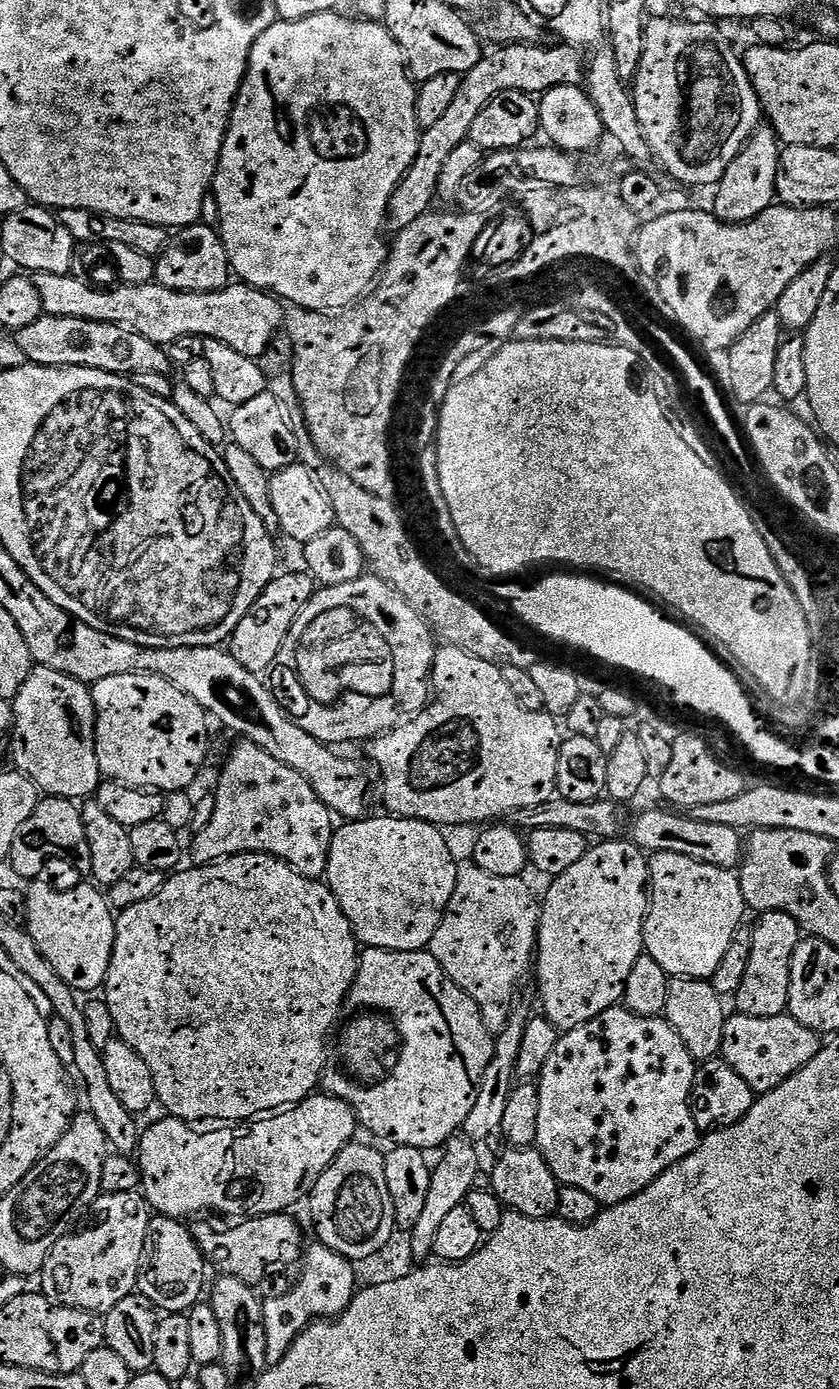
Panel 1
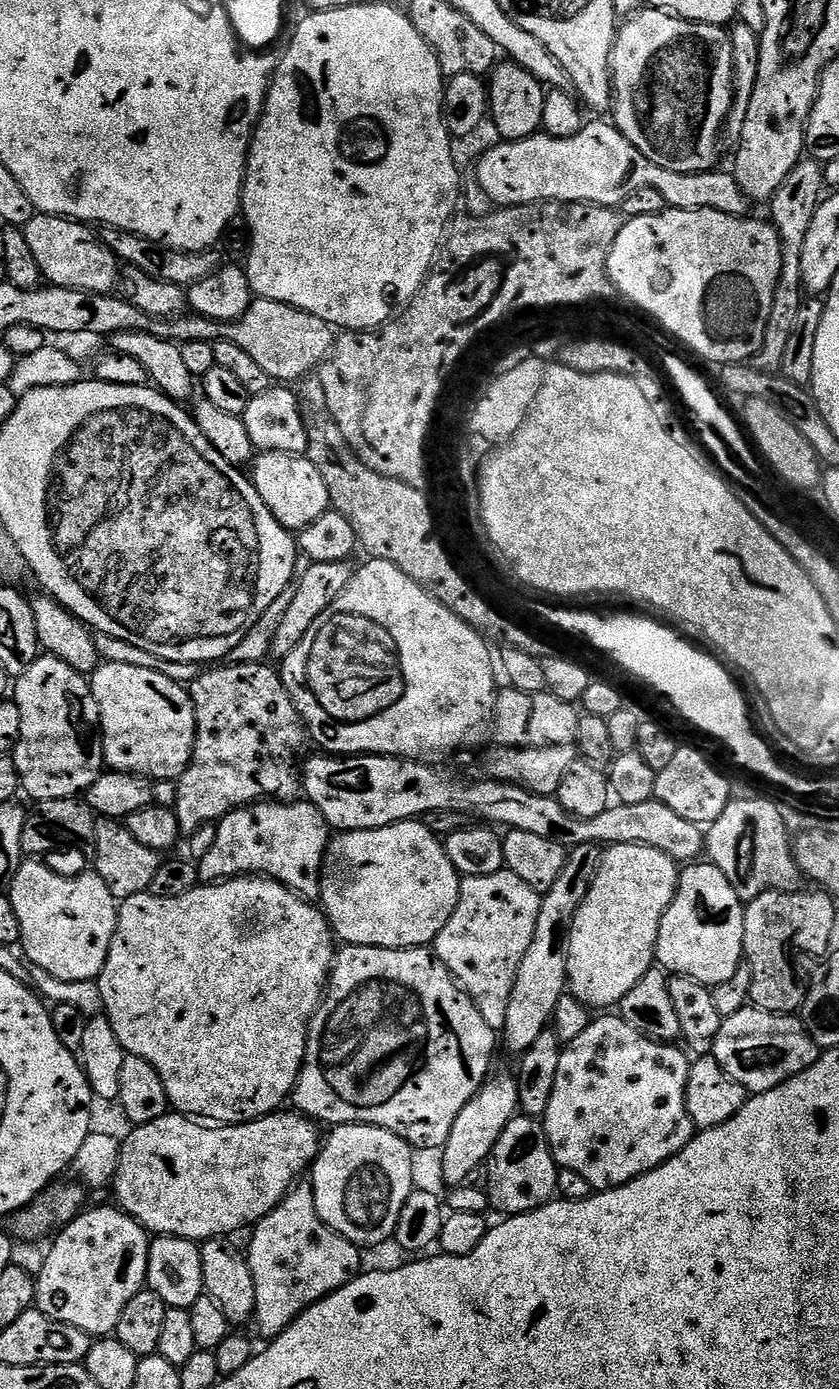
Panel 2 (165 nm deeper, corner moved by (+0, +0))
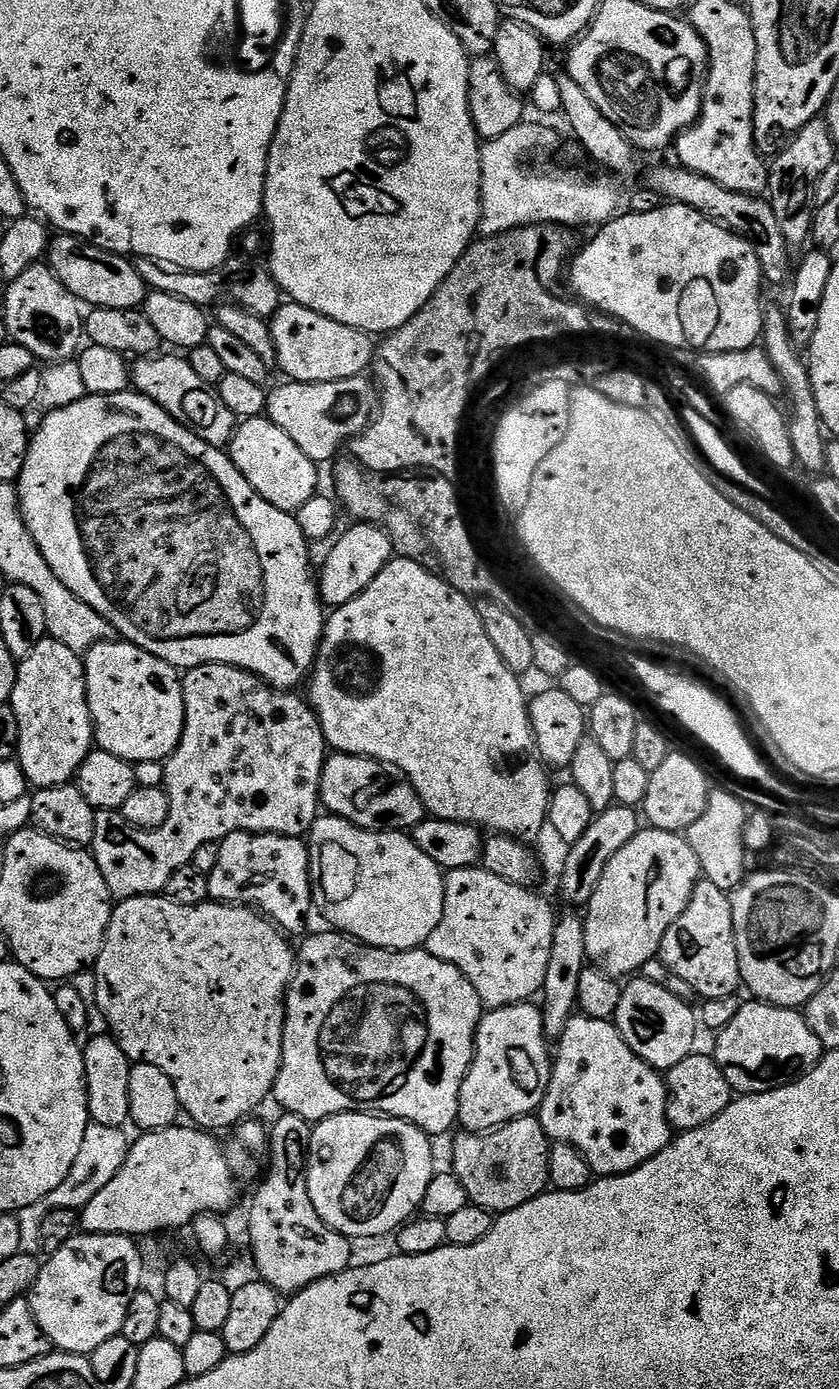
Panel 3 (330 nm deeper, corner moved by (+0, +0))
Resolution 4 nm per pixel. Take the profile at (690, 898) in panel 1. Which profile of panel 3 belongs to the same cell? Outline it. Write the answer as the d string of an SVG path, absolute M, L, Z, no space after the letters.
M701 879L690 898L688 909L680 915L678 922L674 922L674 926L670 926L670 930L666 930L659 959L664 961L671 972L678 974L678 978L690 982L697 997L717 1000L737 995L742 981L729 893L714 886L714 882Z

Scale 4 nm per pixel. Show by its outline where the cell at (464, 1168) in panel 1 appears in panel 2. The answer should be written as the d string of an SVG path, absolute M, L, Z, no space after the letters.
M515 1075L496 1076L484 1081L480 1091L466 1106L462 1106L462 1114L454 1118L454 1130L450 1130L450 1138L446 1138L440 1156L440 1172L448 1186L459 1186L469 1179L471 1172L485 1167L492 1155L494 1146L506 1130L506 1126L518 1115L518 1086Z

